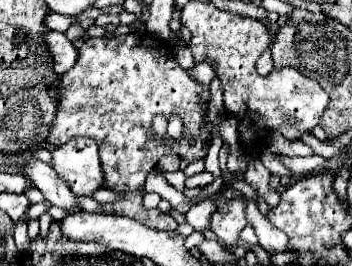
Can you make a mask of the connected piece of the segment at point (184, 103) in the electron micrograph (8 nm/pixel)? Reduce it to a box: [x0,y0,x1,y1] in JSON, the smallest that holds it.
[47,32,211,192]

